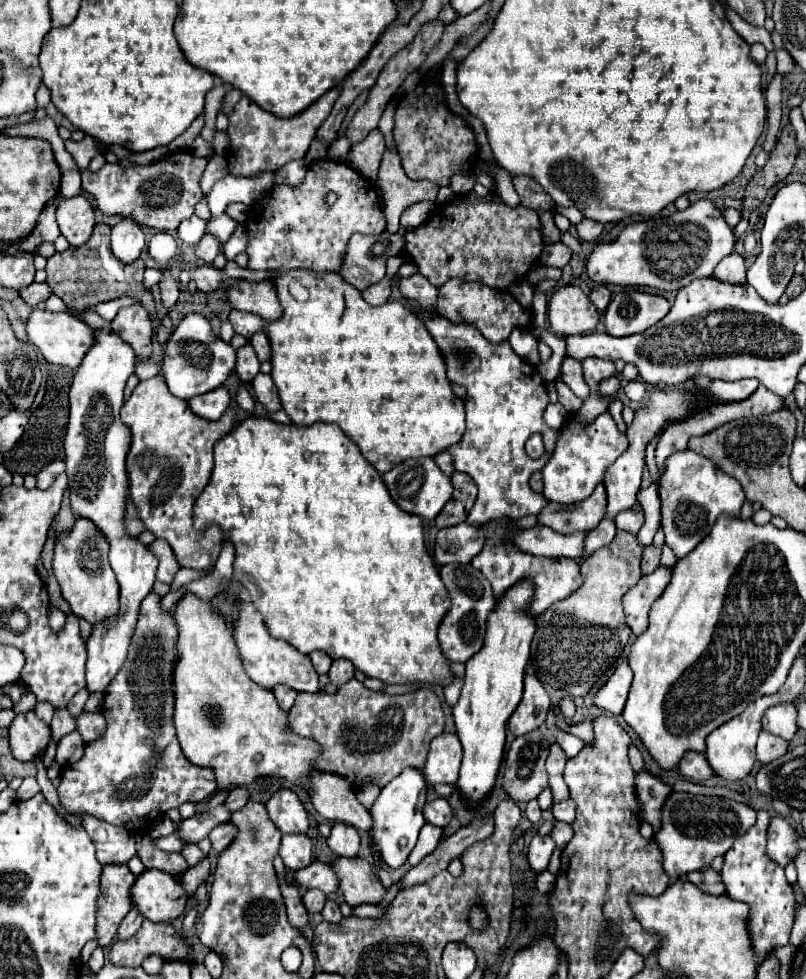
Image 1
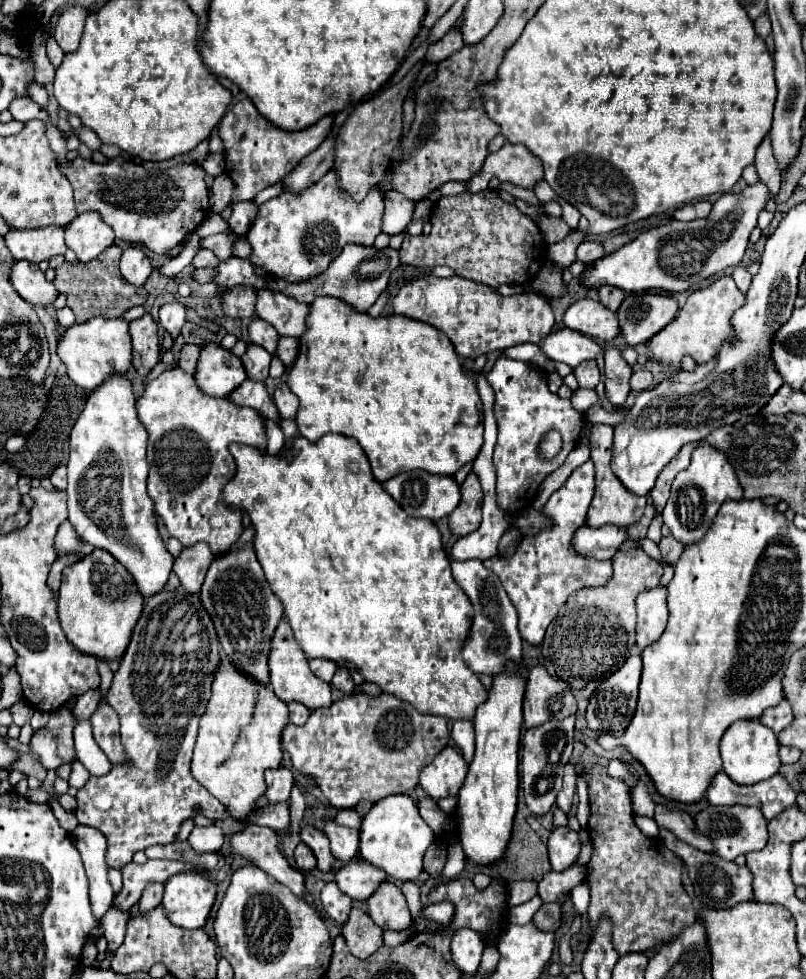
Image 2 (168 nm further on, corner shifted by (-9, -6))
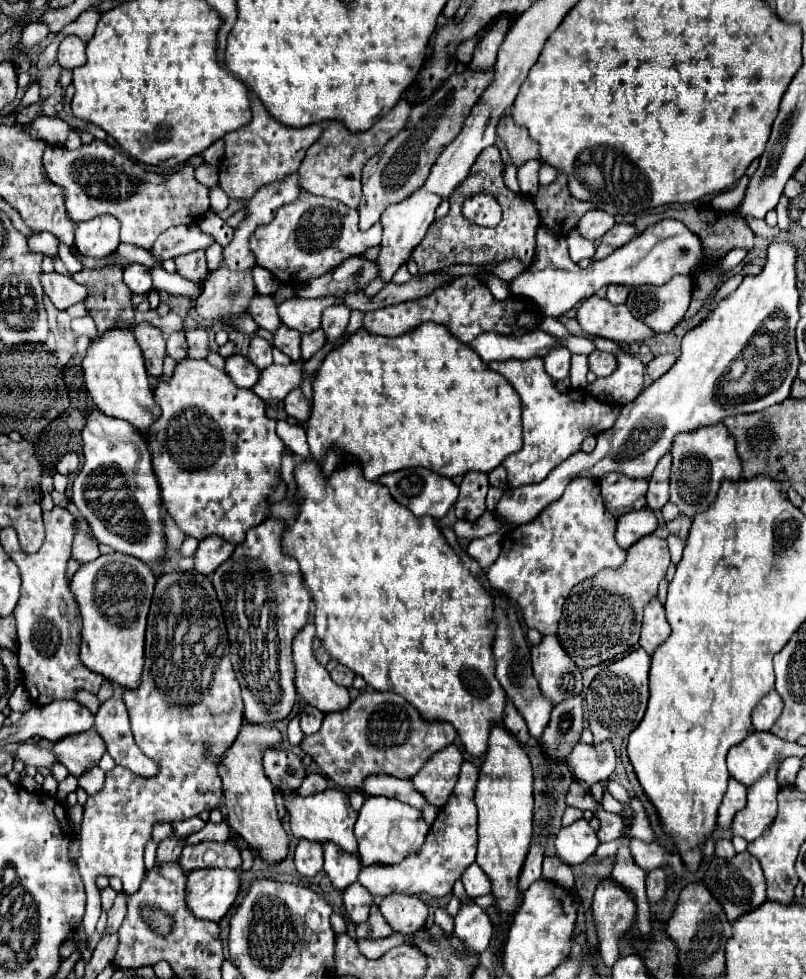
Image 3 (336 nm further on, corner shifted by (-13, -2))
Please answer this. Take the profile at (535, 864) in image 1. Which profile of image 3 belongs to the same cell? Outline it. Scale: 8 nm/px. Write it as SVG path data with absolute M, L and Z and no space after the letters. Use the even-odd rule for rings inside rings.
M579 819L569 827L561 827L555 837L557 857L571 867L581 865L587 857L591 857L597 845L597 833L589 827L585 819Z

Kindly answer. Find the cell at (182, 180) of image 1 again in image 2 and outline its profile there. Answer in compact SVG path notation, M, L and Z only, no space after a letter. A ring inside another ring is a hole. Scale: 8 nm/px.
M77 155L67 165L59 167L71 181L75 191L77 213L95 211L113 227L117 239L131 247L143 247L151 253L163 255L187 235L191 235L209 211L209 191L203 181L201 165L175 165L163 169L159 165L135 165L111 157L105 163L95 163Z

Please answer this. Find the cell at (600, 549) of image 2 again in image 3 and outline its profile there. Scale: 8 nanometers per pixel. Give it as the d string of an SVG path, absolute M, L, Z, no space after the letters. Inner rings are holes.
M649 509L641 511L631 511L623 517L617 517L617 527L615 527L615 541L619 547L629 549L635 541L639 541L645 535L651 535L653 529L657 527L657 517Z

